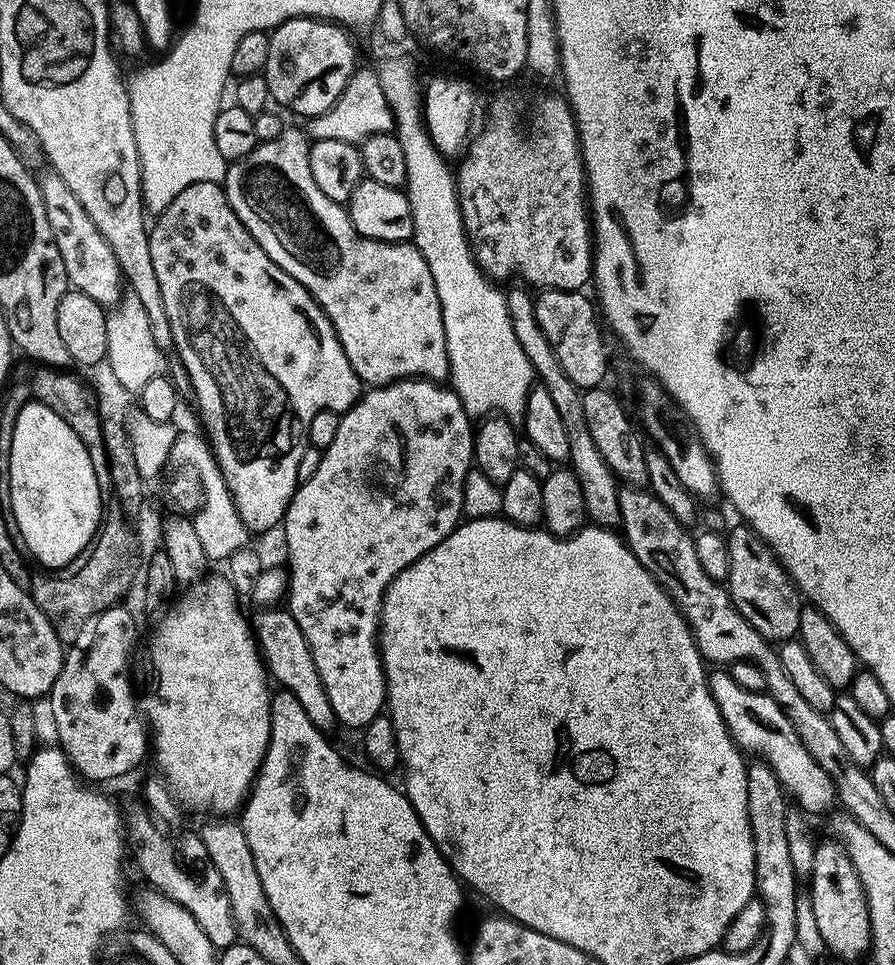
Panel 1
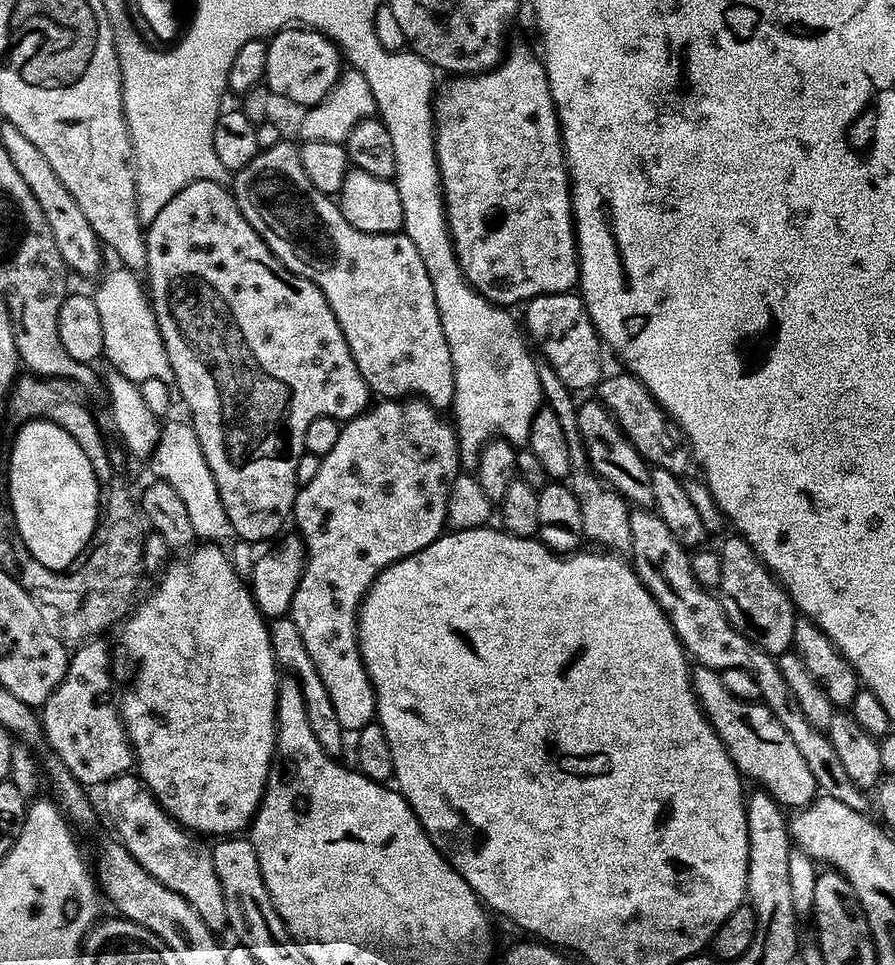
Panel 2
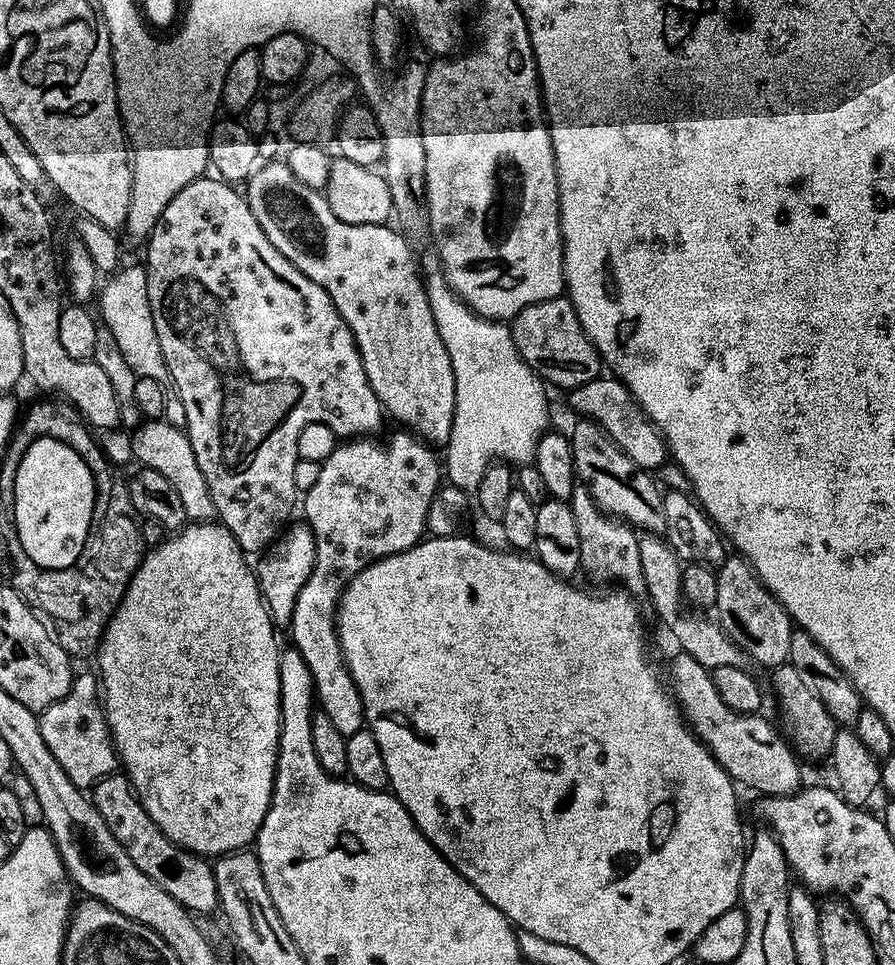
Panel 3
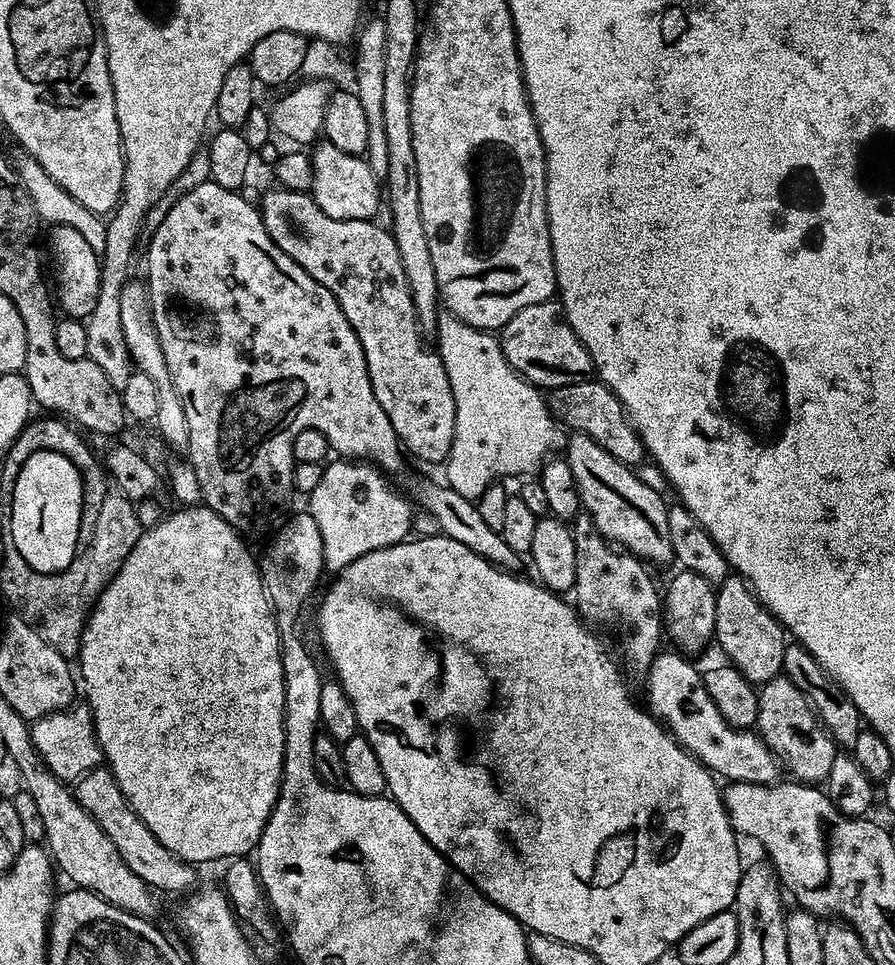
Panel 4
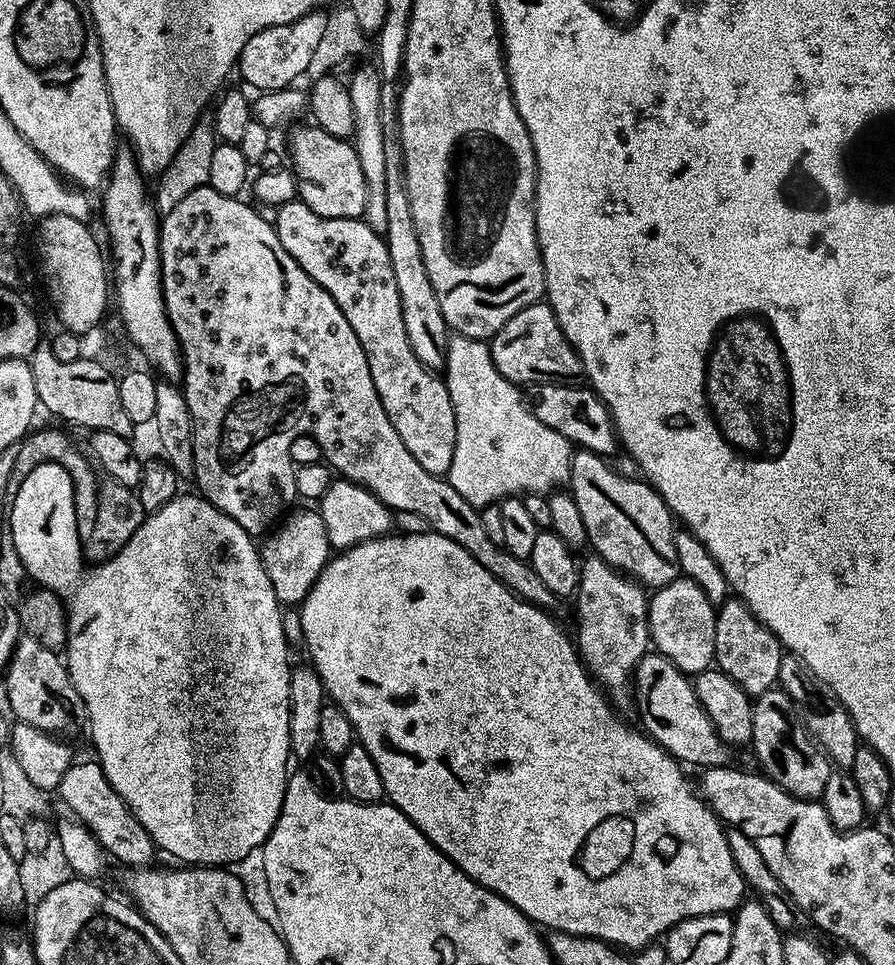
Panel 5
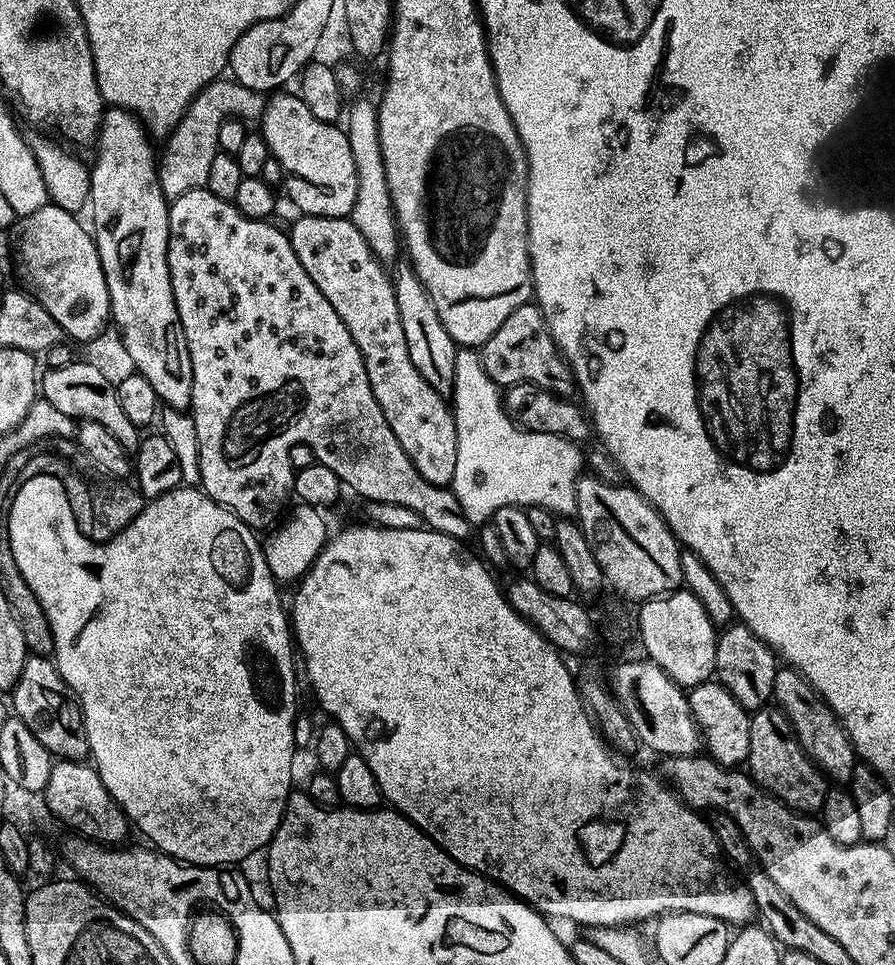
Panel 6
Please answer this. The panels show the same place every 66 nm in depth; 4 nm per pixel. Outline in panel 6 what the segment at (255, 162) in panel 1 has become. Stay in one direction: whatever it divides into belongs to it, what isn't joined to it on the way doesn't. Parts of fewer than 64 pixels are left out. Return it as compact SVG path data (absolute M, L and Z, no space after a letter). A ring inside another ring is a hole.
M303 214L295 218L290 231L294 254L302 262L302 270L310 274L314 286L322 290L326 302L334 306L346 330L350 330L350 338L354 338L364 359L370 390L374 390L374 398L378 398L378 406L382 406L382 414L386 414L398 446L406 450L410 462L414 462L426 482L439 488L451 485L454 462L458 462L456 418L449 401L439 396L434 386L414 370L414 362L410 362L389 269L370 250L351 219Z

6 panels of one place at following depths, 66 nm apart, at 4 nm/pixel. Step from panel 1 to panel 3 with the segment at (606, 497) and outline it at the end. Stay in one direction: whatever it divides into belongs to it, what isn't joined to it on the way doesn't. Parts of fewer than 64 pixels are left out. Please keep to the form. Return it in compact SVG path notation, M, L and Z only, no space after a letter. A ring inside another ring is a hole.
M577 483L572 497L567 501L574 510L574 523L578 526L578 550L583 575L601 576L604 580L621 580L624 583L621 584L623 591L636 598L643 597L642 550L637 529L601 510L584 484Z

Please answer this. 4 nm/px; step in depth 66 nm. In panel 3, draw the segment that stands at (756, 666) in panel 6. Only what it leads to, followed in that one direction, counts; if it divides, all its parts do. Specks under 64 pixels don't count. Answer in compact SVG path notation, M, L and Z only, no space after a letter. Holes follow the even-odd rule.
M729 554L715 569L715 573L718 598L714 605L714 616L721 630L743 652L750 654L753 665L761 664L765 670L771 670L779 664L787 664L794 625L782 602L770 594L767 586L756 576L755 570L739 554Z

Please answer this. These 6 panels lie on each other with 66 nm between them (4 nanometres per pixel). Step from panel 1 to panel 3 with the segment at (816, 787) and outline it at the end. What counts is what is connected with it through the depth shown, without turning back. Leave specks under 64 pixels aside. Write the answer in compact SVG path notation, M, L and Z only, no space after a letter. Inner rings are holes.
M677 651L675 655L668 672L666 668L670 691L692 731L726 770L728 777L741 789L749 788L760 796L789 796L797 791L802 784L801 761L781 729L777 725L776 729L764 714L730 710L718 695L709 668L685 652Z

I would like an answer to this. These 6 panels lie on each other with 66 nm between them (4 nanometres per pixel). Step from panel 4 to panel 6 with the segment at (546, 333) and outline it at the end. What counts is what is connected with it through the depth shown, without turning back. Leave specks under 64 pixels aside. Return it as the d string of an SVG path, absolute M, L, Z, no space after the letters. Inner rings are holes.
M529 302L518 306L502 326L479 349L480 361L484 364L486 374L498 386L519 384L521 381L531 381L539 388L544 388L556 396L572 398L577 395L576 378L568 366L568 361L553 342L540 306Z

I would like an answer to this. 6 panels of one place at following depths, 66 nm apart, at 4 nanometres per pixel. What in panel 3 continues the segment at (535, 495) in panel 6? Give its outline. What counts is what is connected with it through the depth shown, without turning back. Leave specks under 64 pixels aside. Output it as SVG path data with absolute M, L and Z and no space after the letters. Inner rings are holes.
M429 254L425 260L423 257L422 275L430 302L430 314L434 314L434 326L438 326L442 346L446 346L446 354L450 354L456 383L454 422L446 445L448 453L443 453L442 464L446 469L447 483L455 488L475 490L478 482L482 482L482 474L486 474L491 464L507 462L509 465L519 466L535 461L538 442L550 428L548 396L544 393L546 384L533 368L526 366L526 362L518 354L511 327L507 323L479 316L473 308L466 307L463 300L448 287L439 256Z

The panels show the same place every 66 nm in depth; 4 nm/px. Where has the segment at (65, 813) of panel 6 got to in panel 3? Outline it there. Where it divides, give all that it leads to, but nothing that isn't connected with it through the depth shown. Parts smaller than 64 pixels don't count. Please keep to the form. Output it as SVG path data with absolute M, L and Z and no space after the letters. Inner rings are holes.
M113 774L99 780L90 792L92 805L102 814L102 822L110 826L110 834L118 838L122 850L130 854L130 859L134 861L134 866L142 870L170 898L174 898L193 914L199 912L216 912L220 899L218 890L214 886L214 874L212 864L205 857L197 856L195 852L188 852L185 848L179 848L158 826L154 826L154 818L146 814L146 810L140 805L140 799L132 791L132 785L128 783L128 777L123 774Z

